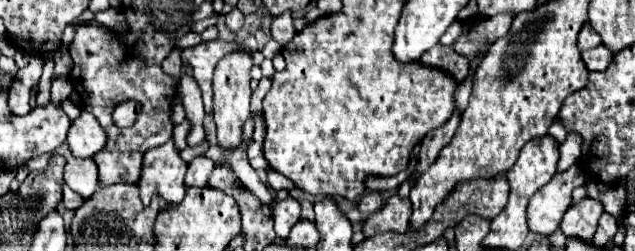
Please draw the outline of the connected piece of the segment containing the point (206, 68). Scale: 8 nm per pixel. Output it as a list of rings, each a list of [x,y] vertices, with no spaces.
[[[212,40],[212,42],[200,42],[198,46],[182,50],[182,62],[194,68],[194,78],[200,84],[206,112],[212,112],[212,74],[222,56],[226,56],[232,50],[248,50],[242,44],[224,42],[224,40]]]

